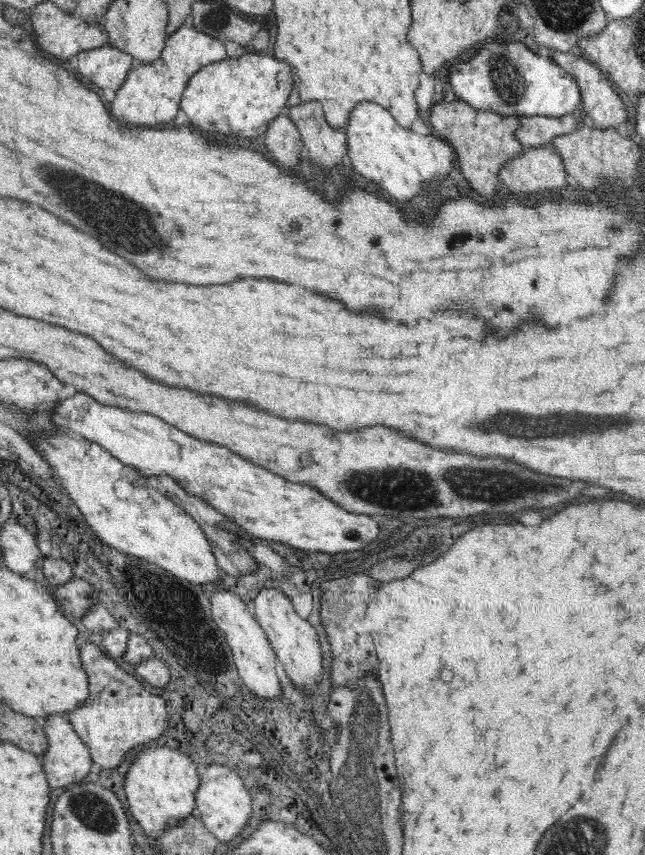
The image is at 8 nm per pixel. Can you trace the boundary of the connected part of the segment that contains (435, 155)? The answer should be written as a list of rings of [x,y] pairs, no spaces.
[[[376,103],[355,106],[344,131],[355,172],[400,202],[422,194],[434,180],[445,181],[455,169],[455,152],[446,140],[434,134],[416,134],[400,126],[388,110]]]

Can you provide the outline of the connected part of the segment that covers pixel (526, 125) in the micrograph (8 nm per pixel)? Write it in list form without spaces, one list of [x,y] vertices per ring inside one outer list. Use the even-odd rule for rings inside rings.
[[[567,114],[560,118],[519,117],[521,125],[515,132],[516,138],[524,148],[540,149],[552,144],[557,136],[567,135],[579,130],[582,123],[576,121],[573,115]]]

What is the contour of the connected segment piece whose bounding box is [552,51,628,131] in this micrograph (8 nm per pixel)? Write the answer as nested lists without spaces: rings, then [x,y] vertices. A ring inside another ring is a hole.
[[[554,51],[552,56],[557,65],[569,72],[578,83],[581,92],[581,108],[586,112],[588,122],[597,129],[604,130],[610,126],[617,128],[628,120],[628,111],[625,109],[624,101],[614,91],[609,78],[597,67],[588,63],[586,59],[576,58],[574,51],[563,53]]]

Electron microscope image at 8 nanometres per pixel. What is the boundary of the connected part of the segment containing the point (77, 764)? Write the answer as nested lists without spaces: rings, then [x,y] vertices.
[[[54,714],[42,721],[43,731],[47,738],[48,748],[40,756],[45,770],[48,784],[52,789],[68,787],[72,783],[81,782],[90,772],[93,760],[87,744],[78,736],[78,733],[66,720],[65,716]]]

